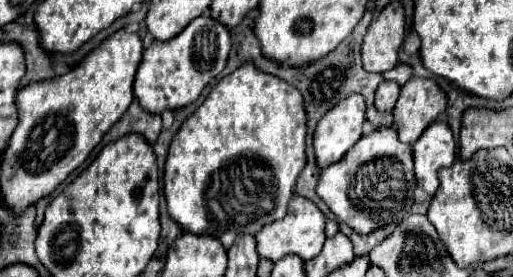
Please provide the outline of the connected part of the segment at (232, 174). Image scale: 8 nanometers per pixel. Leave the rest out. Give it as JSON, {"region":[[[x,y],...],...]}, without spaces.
{"region":[[[245,63],[239,69],[235,69],[233,73],[225,75],[209,93],[209,97],[197,107],[197,111],[185,119],[185,123],[181,125],[181,129],[177,131],[177,135],[171,141],[169,153],[167,153],[167,161],[165,161],[165,175],[163,175],[163,191],[165,191],[165,201],[167,201],[167,211],[171,215],[171,219],[187,233],[193,235],[215,235],[221,245],[227,249],[237,235],[243,233],[251,233],[255,235],[255,231],[259,231],[261,227],[281,219],[287,215],[287,205],[293,197],[293,183],[297,181],[297,175],[303,171],[305,167],[305,107],[301,107],[301,93],[291,87],[289,83],[281,81],[275,75],[257,71],[253,63]]]}

